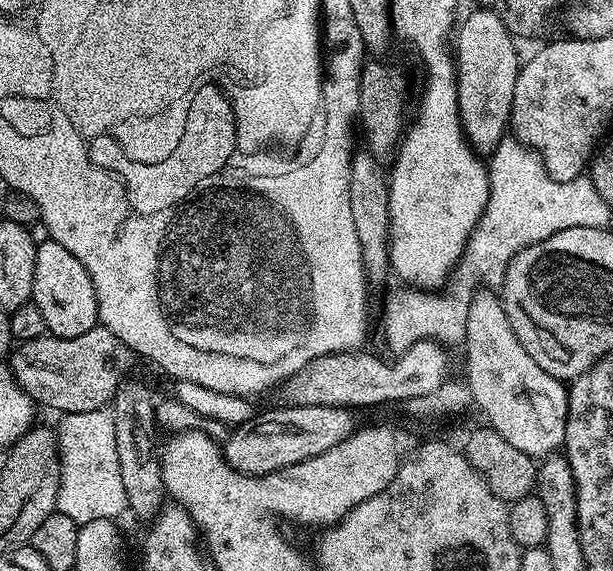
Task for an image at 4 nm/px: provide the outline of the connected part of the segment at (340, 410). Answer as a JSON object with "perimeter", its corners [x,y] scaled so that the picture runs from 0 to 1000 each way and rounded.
{"perimeter":[[[467,711],[449,713],[444,720],[424,718],[375,757],[362,778],[364,797],[374,816],[396,832],[437,832],[530,793],[530,786],[563,772],[563,765],[582,751],[581,722],[564,713]]]}

